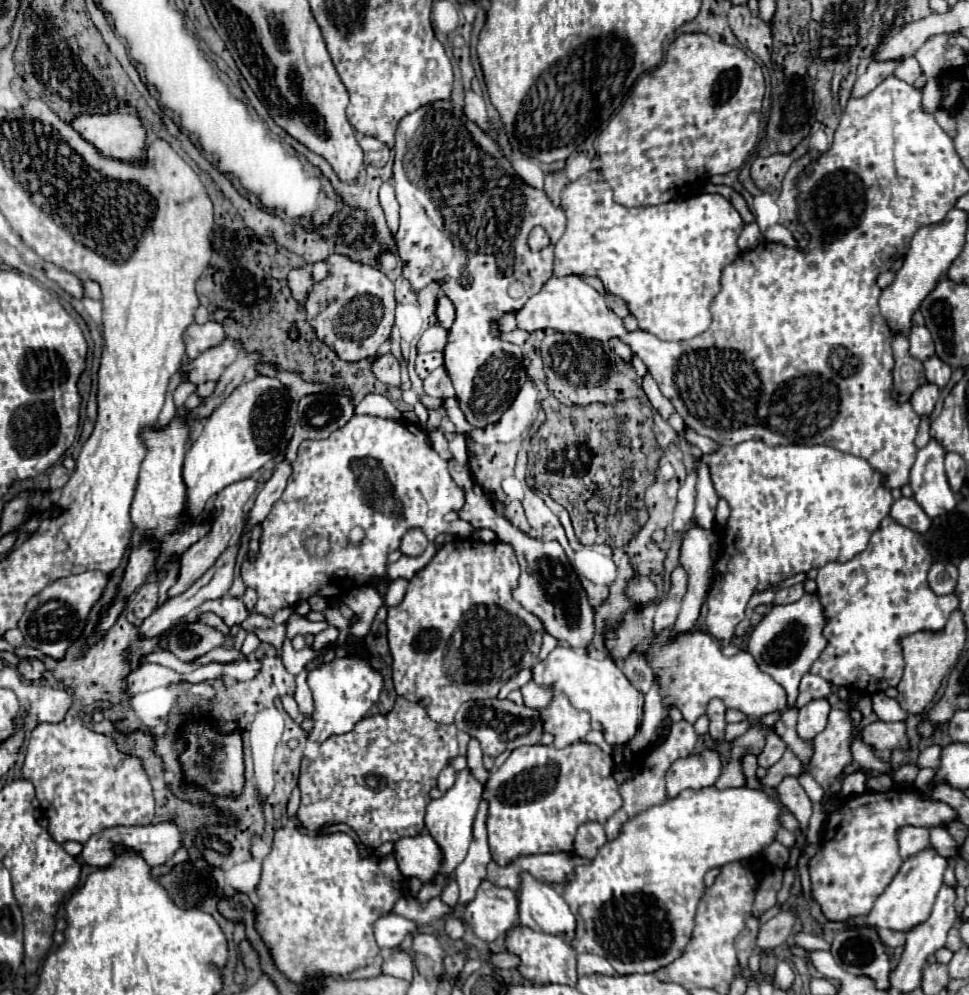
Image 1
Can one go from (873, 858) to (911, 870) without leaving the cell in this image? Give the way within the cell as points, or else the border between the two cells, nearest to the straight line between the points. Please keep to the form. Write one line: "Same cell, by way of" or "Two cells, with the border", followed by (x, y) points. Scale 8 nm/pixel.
Two cells, with the border (846, 922), (848, 919), (863, 917), (871, 912), (877, 898), (893, 881), (895, 874), (897, 874), (904, 861)

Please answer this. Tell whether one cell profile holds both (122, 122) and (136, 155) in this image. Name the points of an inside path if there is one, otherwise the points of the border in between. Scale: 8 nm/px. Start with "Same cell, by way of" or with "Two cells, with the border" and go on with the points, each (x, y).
Same cell, by way of (127, 139)

